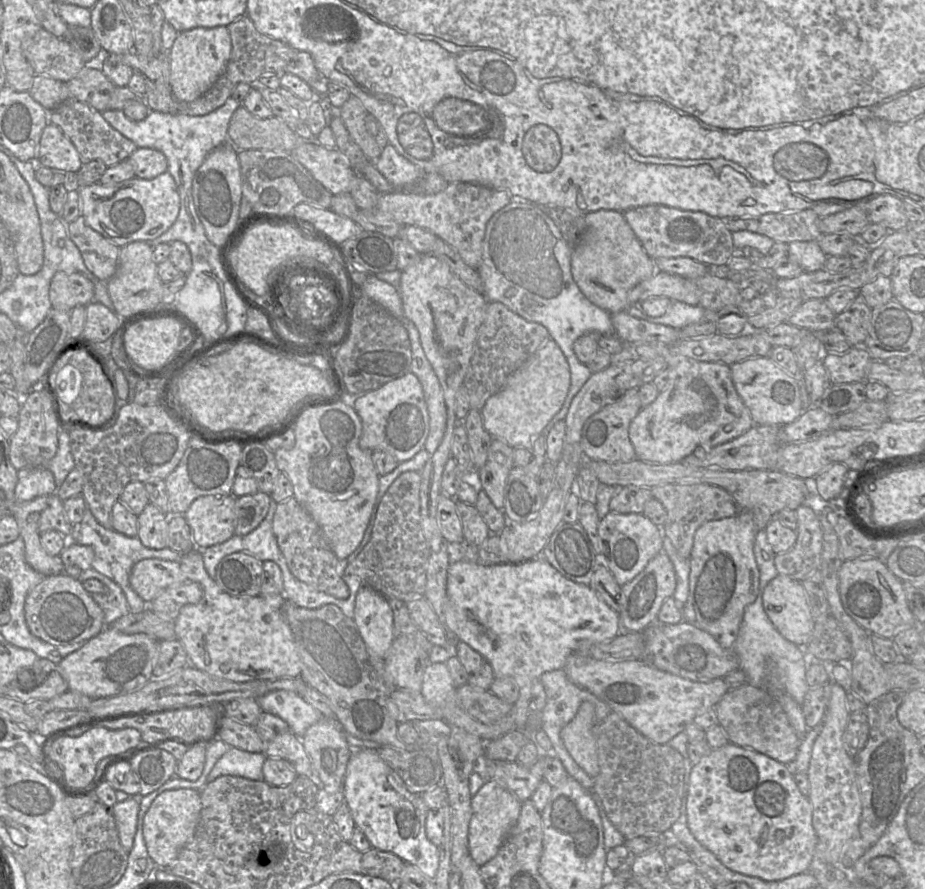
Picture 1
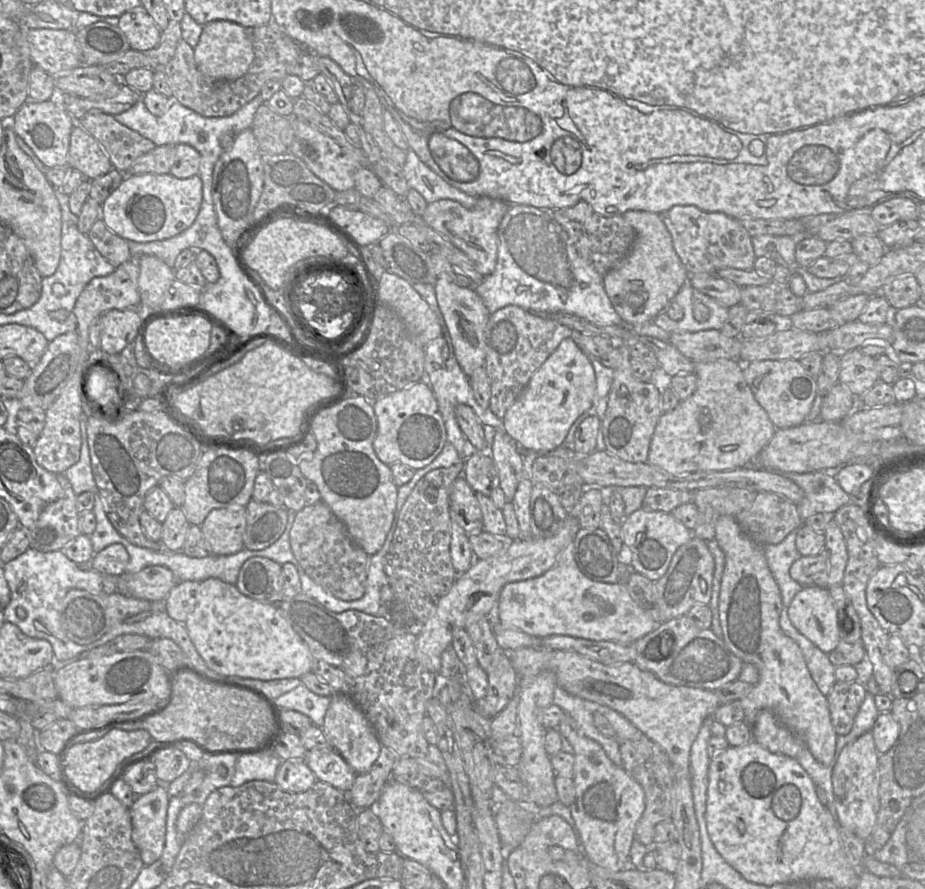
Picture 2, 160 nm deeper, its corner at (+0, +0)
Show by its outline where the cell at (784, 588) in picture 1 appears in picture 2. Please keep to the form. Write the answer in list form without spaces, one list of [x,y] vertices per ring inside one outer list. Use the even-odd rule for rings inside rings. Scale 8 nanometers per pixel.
[[[803,587],[786,610],[791,624],[821,651],[829,654],[835,650],[841,637],[837,609],[828,589]]]

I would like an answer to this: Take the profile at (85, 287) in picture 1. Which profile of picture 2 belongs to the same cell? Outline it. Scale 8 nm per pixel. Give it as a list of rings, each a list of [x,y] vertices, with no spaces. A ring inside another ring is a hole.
[[[131,260],[117,267],[111,274],[105,277],[93,278],[79,295],[72,310],[77,319],[75,333],[78,334],[80,354],[87,350],[89,342],[89,328],[94,321],[110,310],[124,310],[140,305],[140,293],[138,289],[140,269],[136,260]]]

